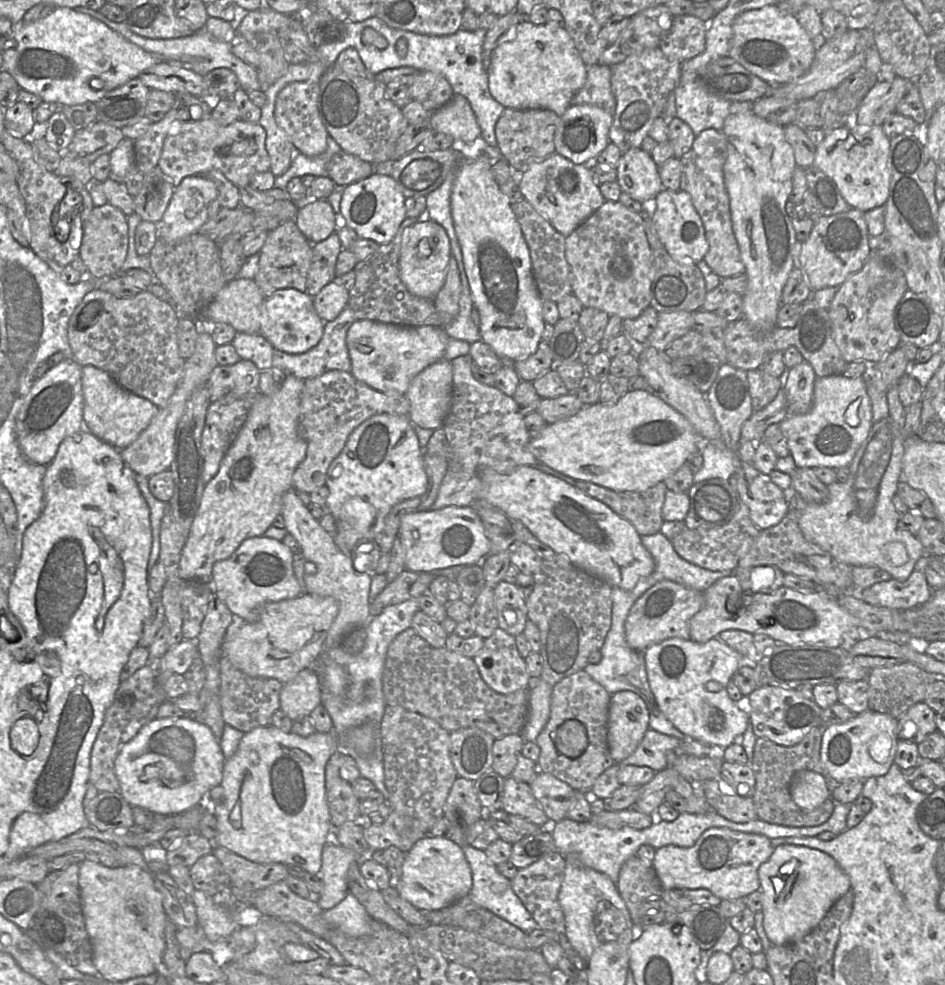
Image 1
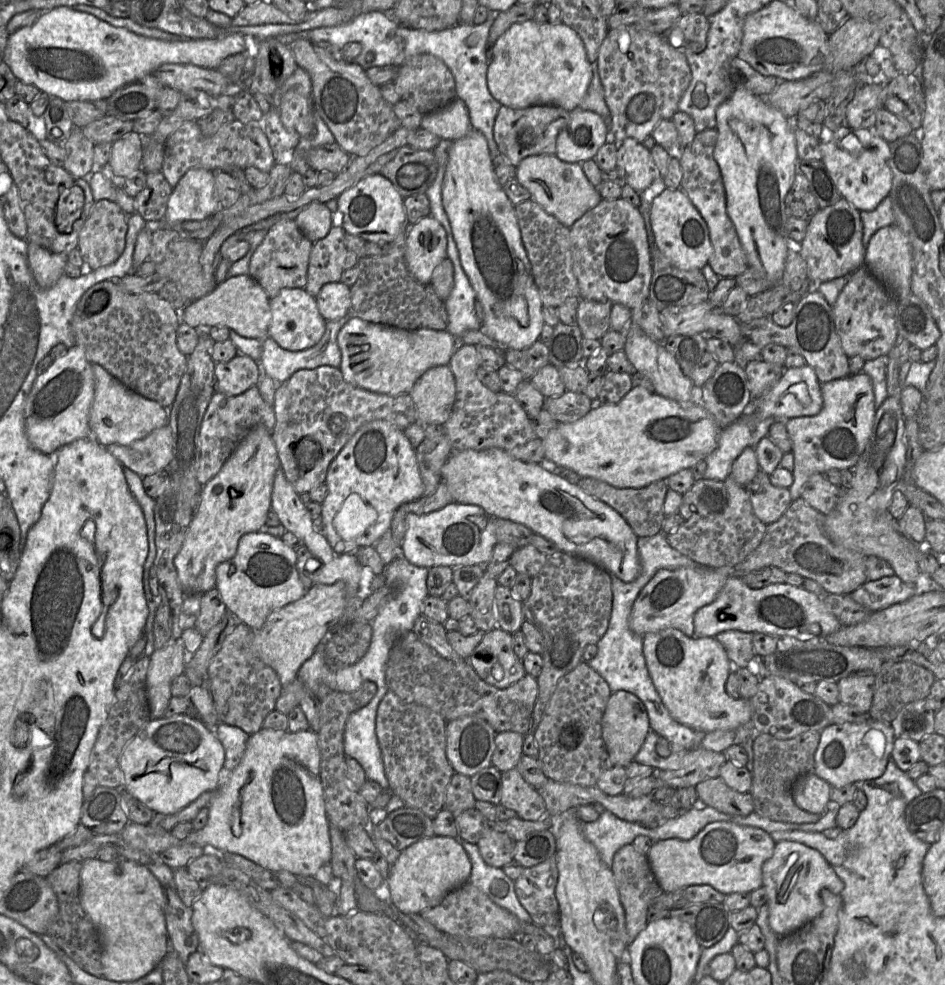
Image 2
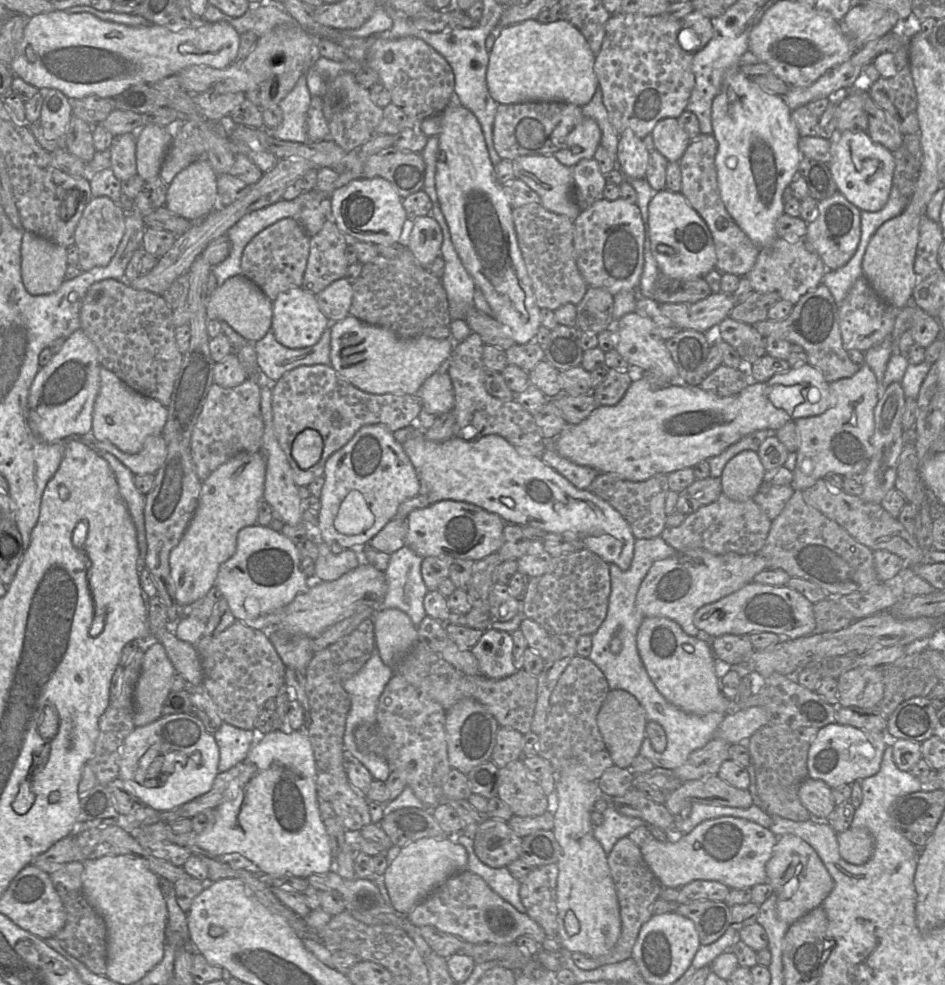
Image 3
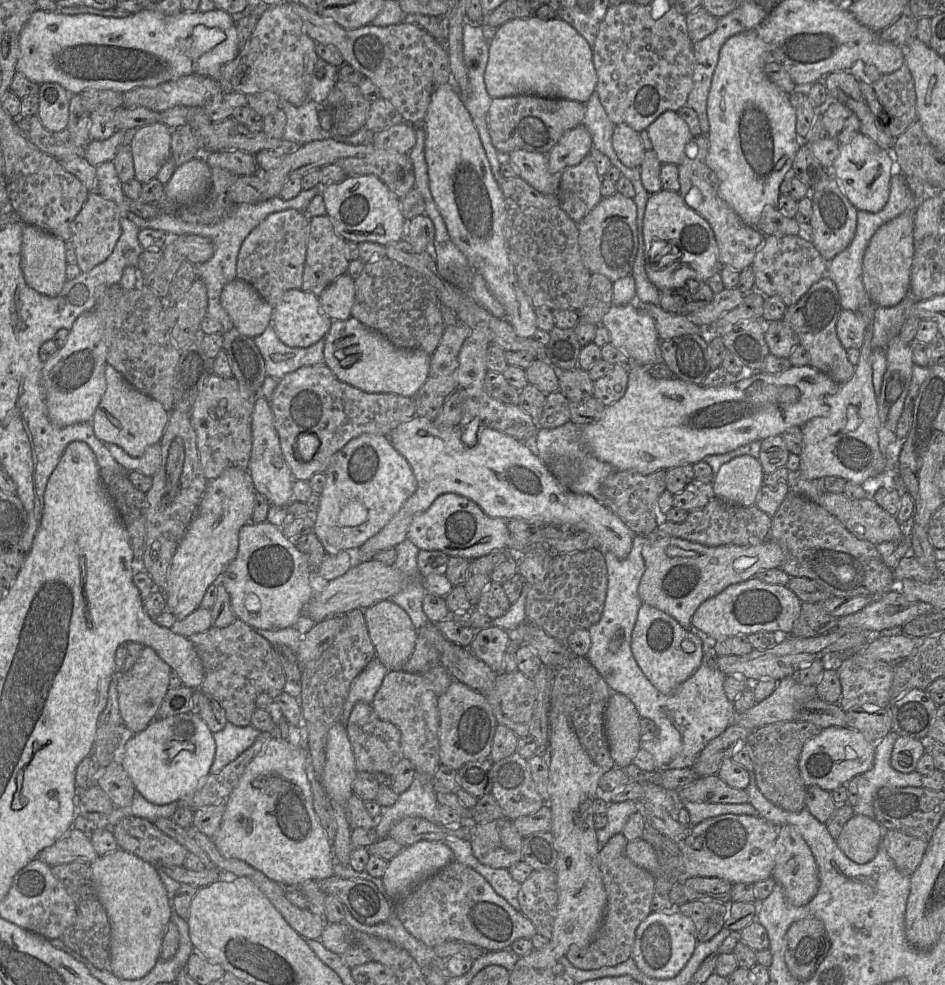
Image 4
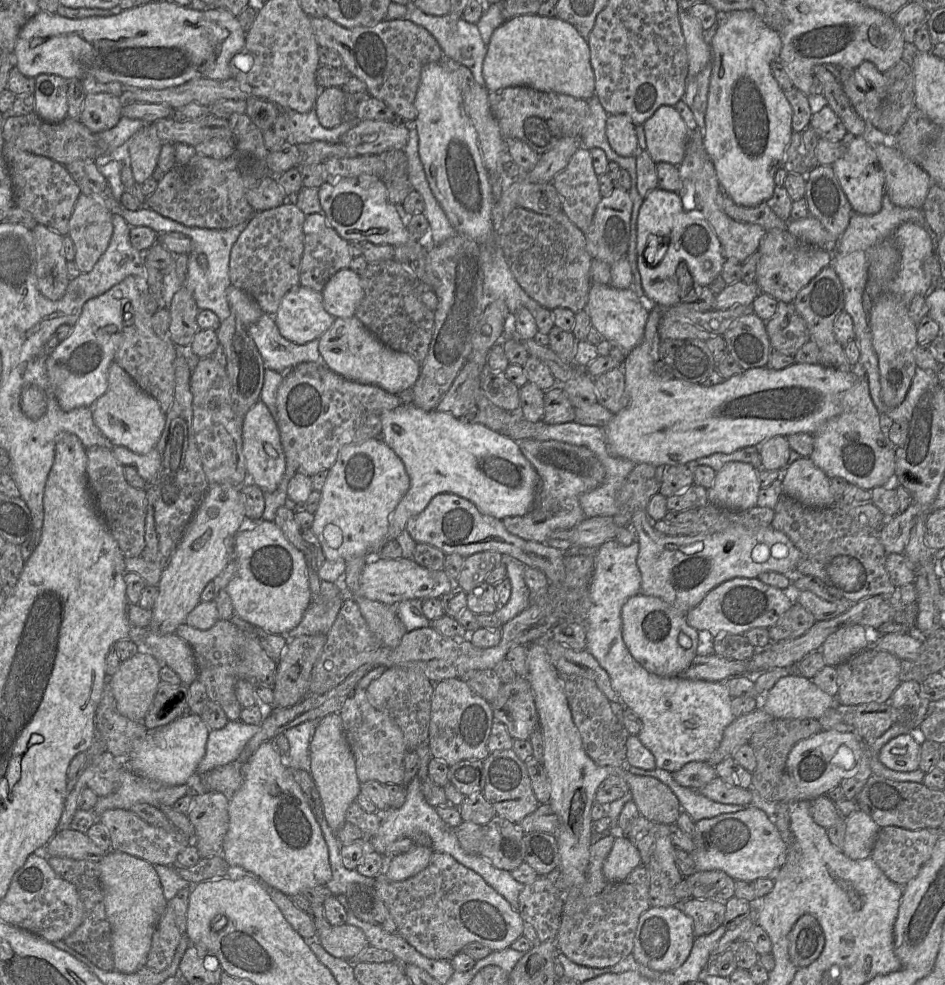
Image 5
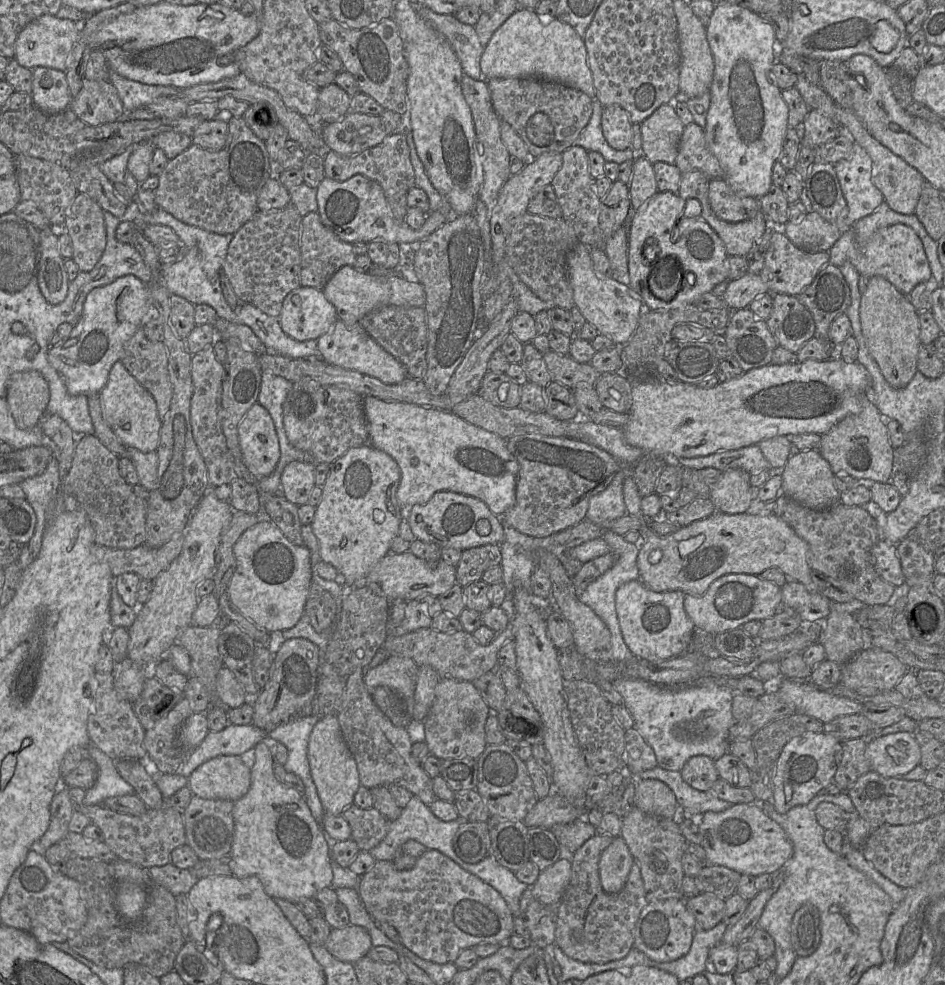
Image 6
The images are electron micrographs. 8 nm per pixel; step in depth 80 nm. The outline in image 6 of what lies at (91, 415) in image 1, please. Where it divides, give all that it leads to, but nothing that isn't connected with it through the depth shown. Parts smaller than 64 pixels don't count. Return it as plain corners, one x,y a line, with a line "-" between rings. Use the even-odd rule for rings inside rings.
121,361
113,364
108,381
99,393
104,420
127,448
144,453
157,450
162,420
153,396
128,372

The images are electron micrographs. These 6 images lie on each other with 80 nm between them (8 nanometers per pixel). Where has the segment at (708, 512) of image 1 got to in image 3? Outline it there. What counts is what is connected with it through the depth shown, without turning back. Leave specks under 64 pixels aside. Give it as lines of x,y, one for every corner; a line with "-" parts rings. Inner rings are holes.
708,477
697,480
679,493
676,503
676,510
686,516
696,512
722,495
722,485
720,478

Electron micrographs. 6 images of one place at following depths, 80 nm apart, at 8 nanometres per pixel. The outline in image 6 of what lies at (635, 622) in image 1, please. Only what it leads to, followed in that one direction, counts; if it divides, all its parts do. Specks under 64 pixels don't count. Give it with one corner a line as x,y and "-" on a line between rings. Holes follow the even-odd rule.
631,475
624,479
623,496
626,505
626,514
636,517
637,519
647,518
648,524
641,525
641,530
639,531
644,543
638,554
637,566
639,569
639,580
645,587
654,592
681,591
684,594
701,596
708,590
710,585
721,576
727,574
750,574
758,576
764,570
776,567
779,568
789,580
798,581
803,584
809,592
820,593
812,580
813,571
807,562
808,544
801,539
786,522
774,513
767,516
759,516
748,513
727,514
716,511
707,518
680,527
674,533
669,535
657,535
650,528
651,518
648,516
645,517
643,514
641,509
642,497
-
700,534
705,535
705,541
701,546
688,555
682,555
680,552
682,542

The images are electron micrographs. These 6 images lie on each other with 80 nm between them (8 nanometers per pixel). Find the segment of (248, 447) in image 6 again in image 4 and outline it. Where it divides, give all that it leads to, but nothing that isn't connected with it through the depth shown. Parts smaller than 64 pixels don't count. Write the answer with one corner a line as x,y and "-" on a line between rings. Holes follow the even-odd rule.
257,395
252,413
252,449
247,466
254,489
266,497
271,505
286,508
293,500
293,474
281,450
270,400

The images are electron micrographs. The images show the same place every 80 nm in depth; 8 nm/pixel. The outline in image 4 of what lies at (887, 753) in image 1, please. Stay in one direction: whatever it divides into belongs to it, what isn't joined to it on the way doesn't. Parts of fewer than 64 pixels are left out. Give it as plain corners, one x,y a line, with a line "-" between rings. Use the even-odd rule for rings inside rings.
831,726
809,739
803,746
799,758
799,771
805,786
817,785
833,791
856,775
861,775
873,767
876,744
849,727

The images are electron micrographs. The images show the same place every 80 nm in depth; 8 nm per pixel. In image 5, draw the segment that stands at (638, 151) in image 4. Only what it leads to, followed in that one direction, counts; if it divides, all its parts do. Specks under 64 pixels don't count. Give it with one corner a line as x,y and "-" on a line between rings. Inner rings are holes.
626,114
608,115
606,136
612,150
622,157
635,156
639,151
635,125

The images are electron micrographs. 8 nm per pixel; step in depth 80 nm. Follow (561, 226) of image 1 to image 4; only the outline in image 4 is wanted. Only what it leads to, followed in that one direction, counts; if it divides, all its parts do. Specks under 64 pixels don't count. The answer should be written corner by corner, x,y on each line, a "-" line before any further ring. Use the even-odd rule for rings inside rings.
514,150
508,155
517,175
542,194
557,195
559,174
552,174
548,169
547,154

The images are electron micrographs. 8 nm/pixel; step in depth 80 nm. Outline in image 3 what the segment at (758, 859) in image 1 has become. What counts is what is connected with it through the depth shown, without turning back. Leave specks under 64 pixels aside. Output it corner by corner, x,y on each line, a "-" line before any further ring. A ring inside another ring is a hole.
723,816
705,820
690,833
677,834
667,842
647,841
640,851
662,887
680,889
694,880
712,880
730,889
745,889
767,882
766,864
777,841
769,828
744,818

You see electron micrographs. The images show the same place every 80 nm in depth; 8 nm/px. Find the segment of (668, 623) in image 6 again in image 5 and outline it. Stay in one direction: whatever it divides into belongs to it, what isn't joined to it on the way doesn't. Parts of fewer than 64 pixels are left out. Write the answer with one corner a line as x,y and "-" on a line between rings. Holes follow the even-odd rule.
642,593
632,596
623,605
621,618
622,637
626,647
634,659
648,672
663,678
679,677
697,656
698,631
687,623
686,614
662,599
-
681,633
691,638
692,646
689,649
683,648
679,644
678,637

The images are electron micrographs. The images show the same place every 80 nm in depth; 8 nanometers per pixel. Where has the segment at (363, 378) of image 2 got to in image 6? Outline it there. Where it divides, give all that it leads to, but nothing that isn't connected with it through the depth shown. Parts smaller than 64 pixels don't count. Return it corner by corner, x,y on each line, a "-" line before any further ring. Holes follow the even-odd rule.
338,319
327,333
318,338
317,349
328,364
358,371
386,384
397,384
408,377
404,366
369,336
359,323
349,325

